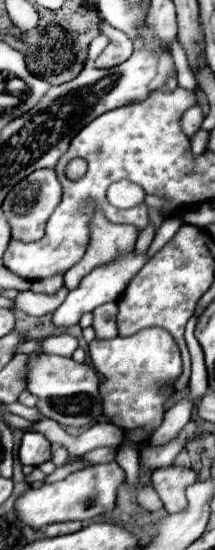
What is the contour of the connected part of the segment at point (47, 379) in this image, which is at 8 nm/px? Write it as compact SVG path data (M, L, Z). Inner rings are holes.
M37 355L29 361L29 373L27 373L27 389L39 397L37 409L47 417L57 421L59 425L69 427L91 427L103 417L103 397L99 393L99 373L95 373L93 367L85 363L75 363L73 359L61 357L61 355Z

